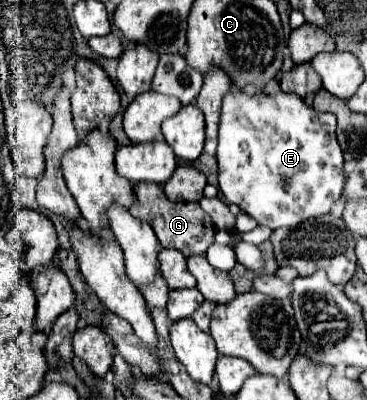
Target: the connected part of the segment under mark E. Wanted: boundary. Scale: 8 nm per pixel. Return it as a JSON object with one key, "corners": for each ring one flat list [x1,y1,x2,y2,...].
{"corners":[[233,86,223,98,217,146,217,178,225,200,237,204,245,214,255,218,257,224,269,226,271,230,297,226,303,220,331,212,331,206,341,198,345,184,343,152,335,136,335,124,333,114,315,110,293,92,249,94]]}

